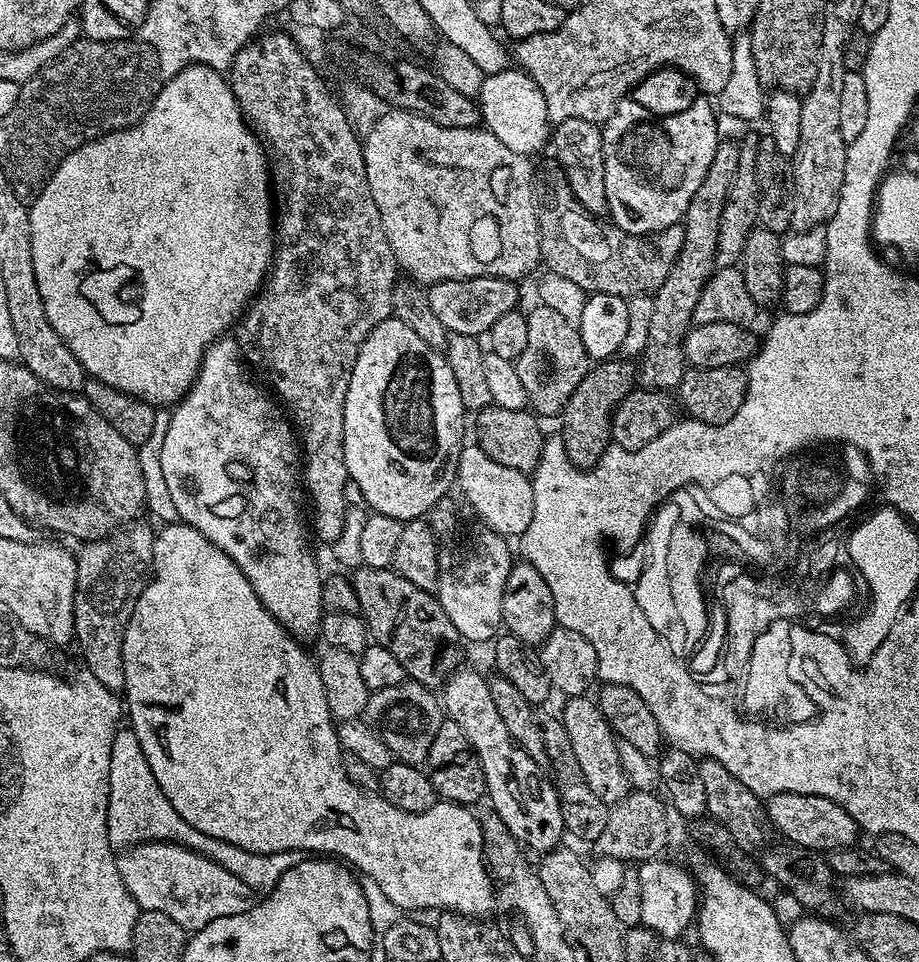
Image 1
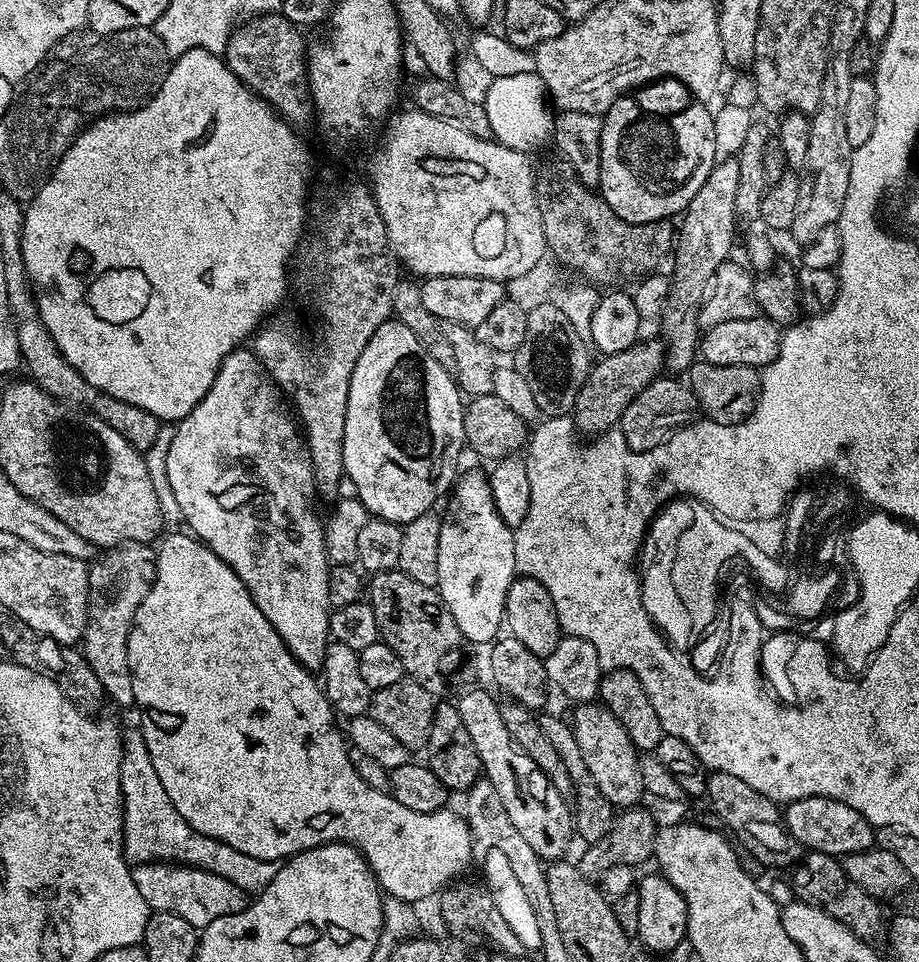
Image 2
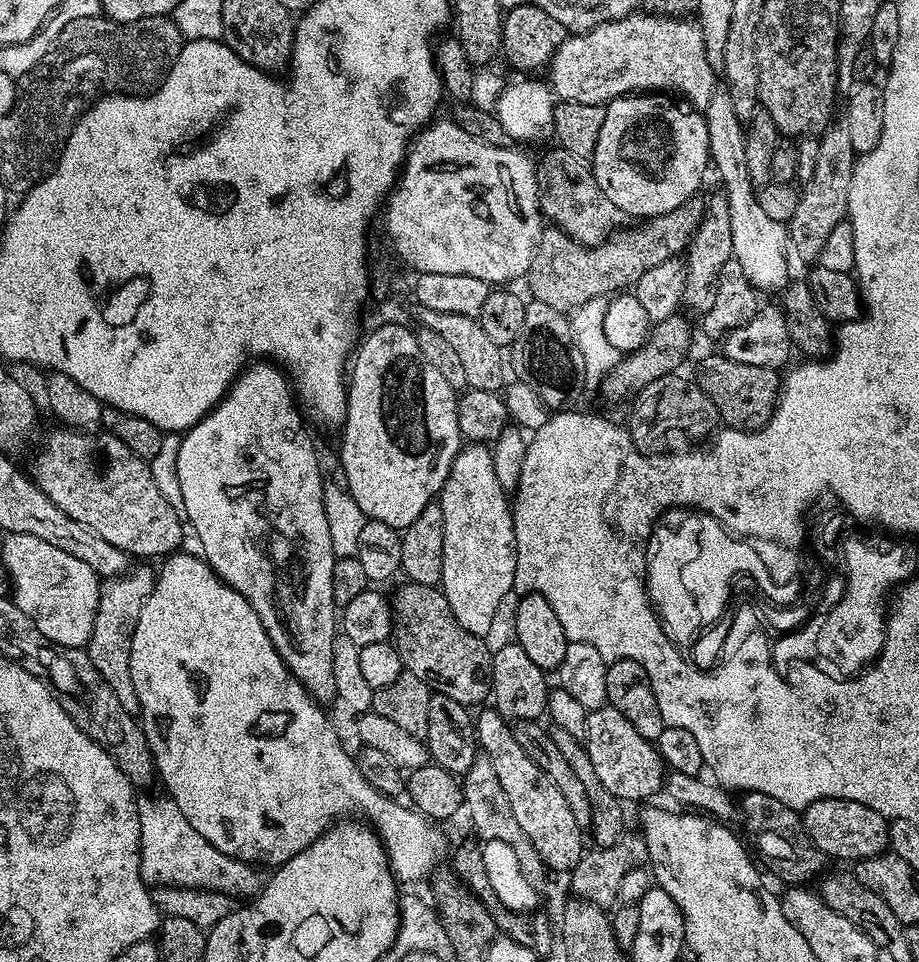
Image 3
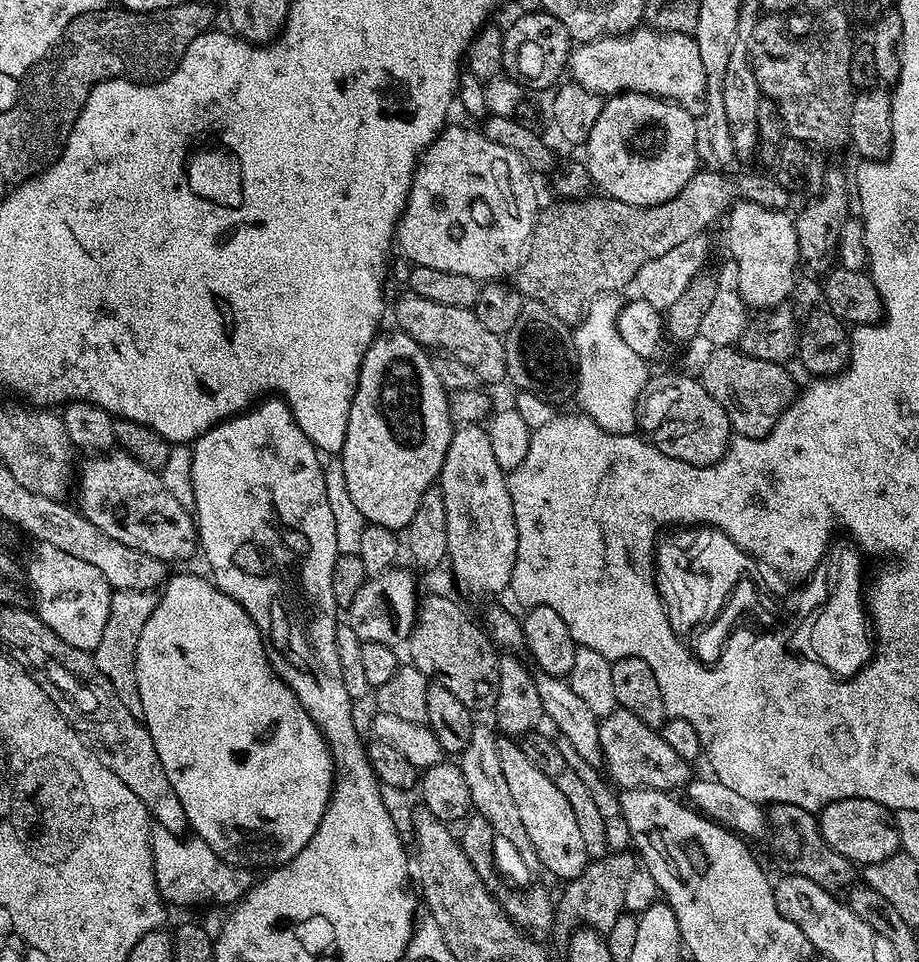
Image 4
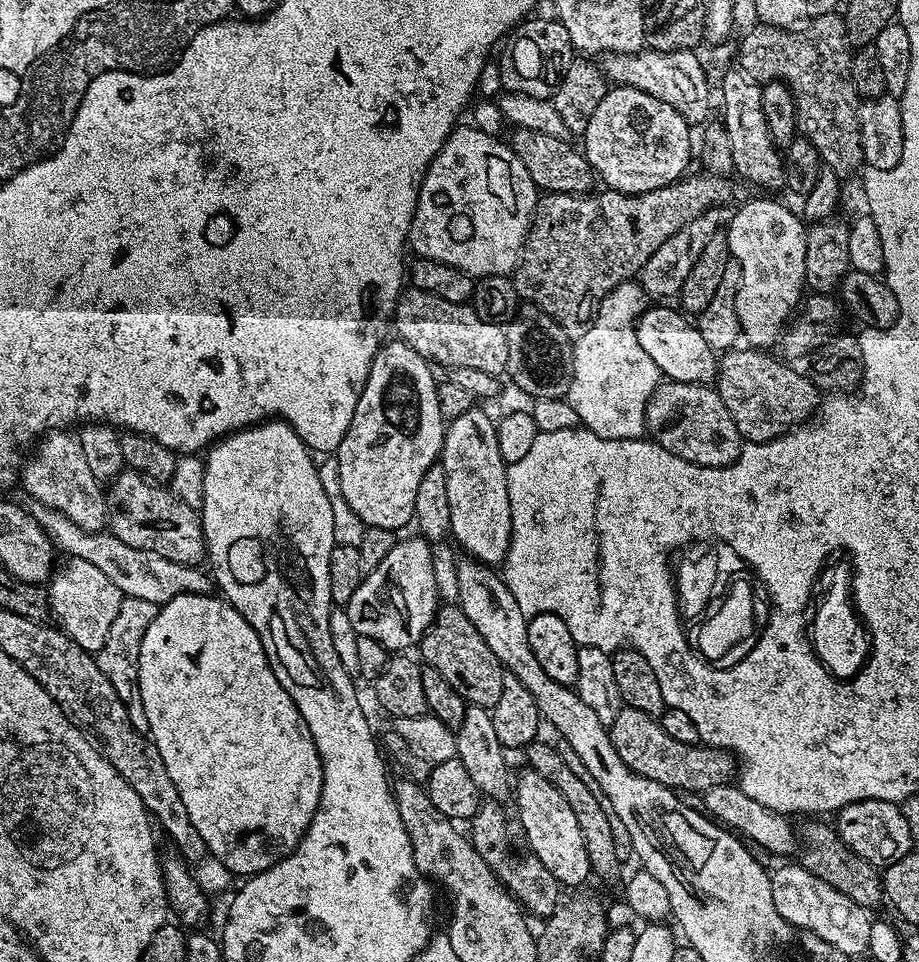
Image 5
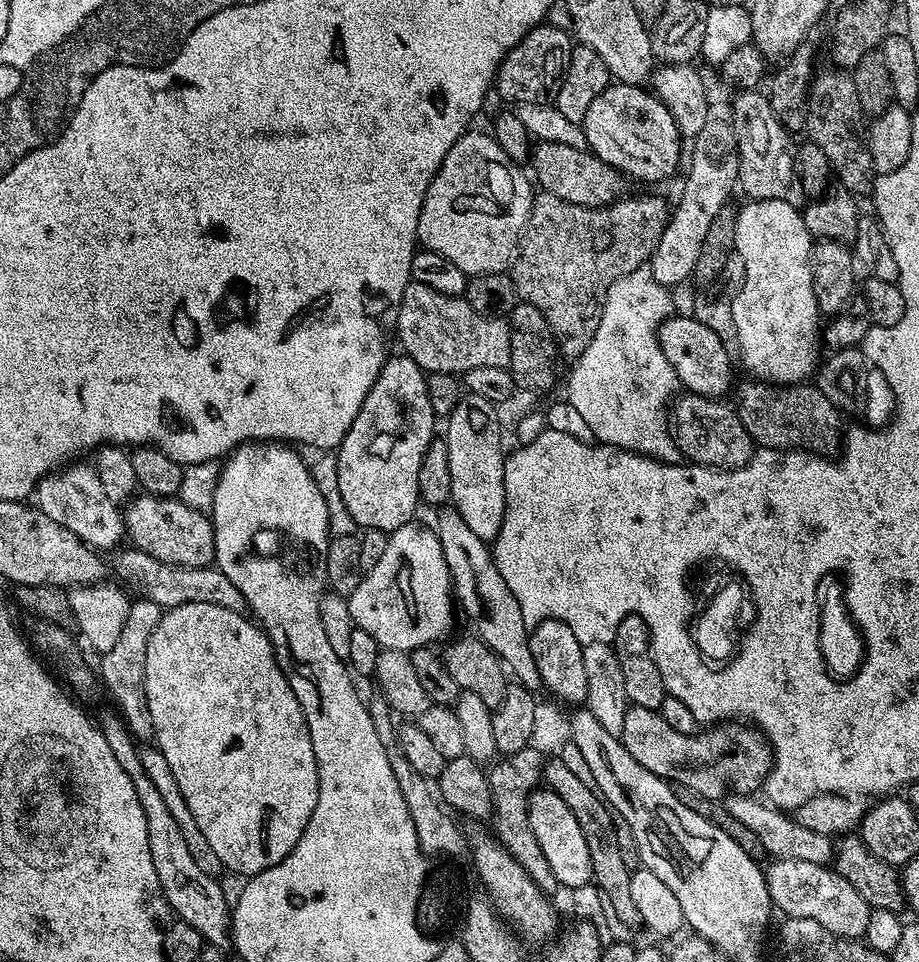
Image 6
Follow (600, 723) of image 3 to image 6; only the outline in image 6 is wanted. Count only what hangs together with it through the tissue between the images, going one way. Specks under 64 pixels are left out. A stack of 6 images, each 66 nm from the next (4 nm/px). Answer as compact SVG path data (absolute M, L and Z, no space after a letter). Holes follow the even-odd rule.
M632 706L629 707L626 718L622 722L619 738L626 746L626 750L630 750L634 762L638 762L643 768L650 770L650 774L661 776L663 780L669 781L673 785L690 786L690 790L711 800L723 801L726 796L753 795L763 785L768 771L772 769L772 746L769 744L767 736L759 728L740 722L724 722L719 726L701 730L694 736L687 736L678 734L678 730L671 728L666 723L666 718L662 718L657 709Z

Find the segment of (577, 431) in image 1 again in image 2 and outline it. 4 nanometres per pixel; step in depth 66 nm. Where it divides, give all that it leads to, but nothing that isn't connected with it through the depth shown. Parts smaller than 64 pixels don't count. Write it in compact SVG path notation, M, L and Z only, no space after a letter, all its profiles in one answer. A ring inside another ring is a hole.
M655 338L632 344L626 350L615 352L609 356L601 355L600 361L593 363L588 369L588 377L578 390L578 398L574 409L576 424L589 437L595 438L619 425L622 414L646 386L650 386L665 371L664 353L666 344L663 339Z

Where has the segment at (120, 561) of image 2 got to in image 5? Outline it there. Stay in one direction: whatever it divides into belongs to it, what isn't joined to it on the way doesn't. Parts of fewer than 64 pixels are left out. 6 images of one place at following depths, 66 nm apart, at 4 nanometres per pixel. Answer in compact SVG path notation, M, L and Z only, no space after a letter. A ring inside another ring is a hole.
M124 596L118 606L118 618L114 618L113 625L110 626L110 634L106 634L106 642L102 650L94 653L96 665L110 678L110 686L118 690L118 698L128 711L130 722L134 730L148 732L146 722L146 710L142 706L142 690L138 686L138 654L142 650L142 638L146 638L146 630L150 630L150 622L154 622L158 605L154 602L146 602L143 598Z

